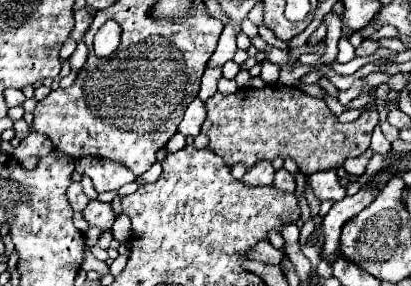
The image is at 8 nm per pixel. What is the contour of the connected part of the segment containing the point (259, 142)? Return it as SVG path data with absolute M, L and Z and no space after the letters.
M265 86L263 90L243 88L231 96L217 92L207 100L207 120L201 128L209 136L209 148L223 156L229 166L243 162L247 168L259 160L293 158L299 170L309 176L319 170L337 170L345 160L361 156L369 144L373 128L379 124L377 110L361 114L355 122L343 124L327 108L323 98L309 96L293 86Z

